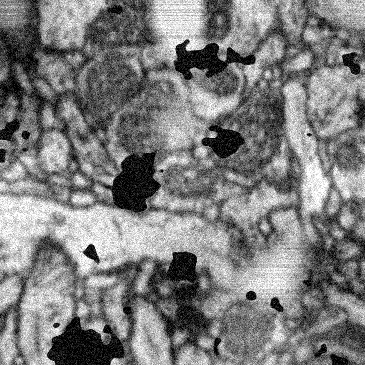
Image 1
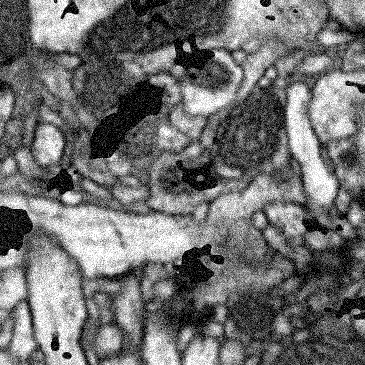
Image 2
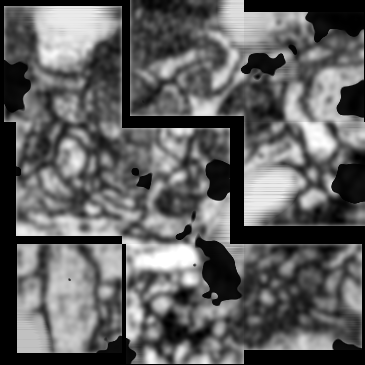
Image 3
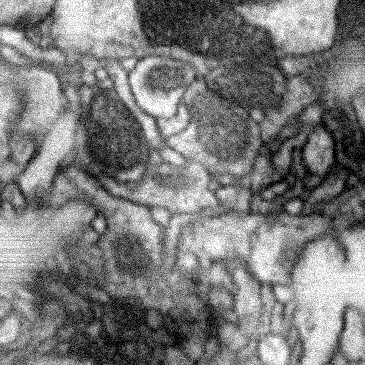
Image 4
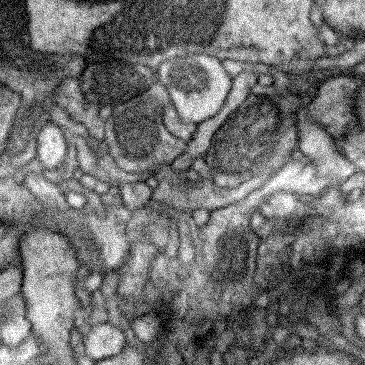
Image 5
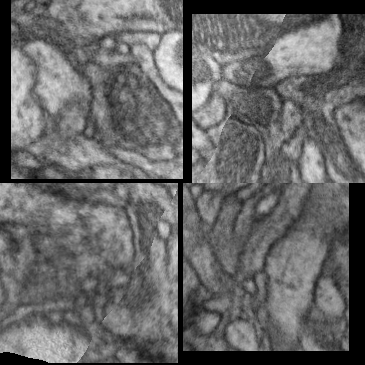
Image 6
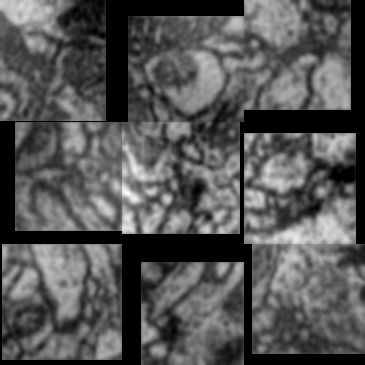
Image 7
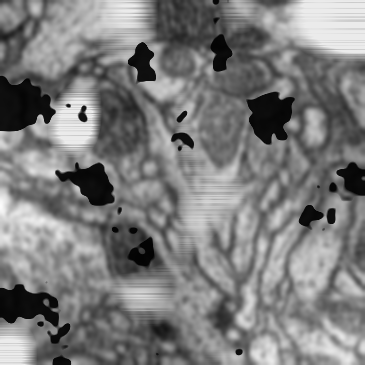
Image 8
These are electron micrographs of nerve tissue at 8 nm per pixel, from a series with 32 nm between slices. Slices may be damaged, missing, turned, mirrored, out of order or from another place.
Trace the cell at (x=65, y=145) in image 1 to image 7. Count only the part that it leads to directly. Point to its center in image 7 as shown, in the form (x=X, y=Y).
(x=73, y=140)

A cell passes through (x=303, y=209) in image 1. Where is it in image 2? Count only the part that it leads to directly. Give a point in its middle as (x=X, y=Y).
(x=304, y=144)

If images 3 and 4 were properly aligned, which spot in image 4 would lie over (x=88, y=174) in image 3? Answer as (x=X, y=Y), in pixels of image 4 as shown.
(x=299, y=171)

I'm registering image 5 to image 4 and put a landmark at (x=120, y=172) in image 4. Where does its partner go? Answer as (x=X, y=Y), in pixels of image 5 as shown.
(x=235, y=178)

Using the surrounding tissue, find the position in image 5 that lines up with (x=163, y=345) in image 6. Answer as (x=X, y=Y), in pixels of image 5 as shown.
(x=194, y=329)

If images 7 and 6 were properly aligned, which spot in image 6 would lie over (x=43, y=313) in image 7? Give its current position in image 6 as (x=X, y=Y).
(x=308, y=323)

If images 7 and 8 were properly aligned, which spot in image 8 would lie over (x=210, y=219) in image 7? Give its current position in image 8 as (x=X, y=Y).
(x=168, y=225)

